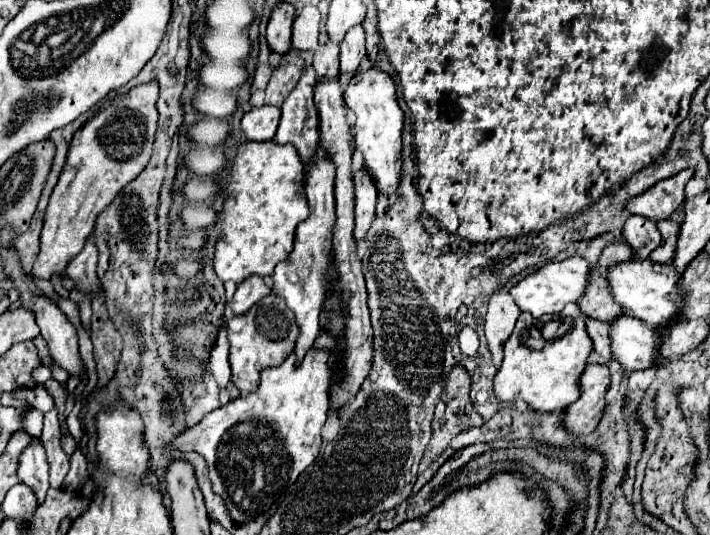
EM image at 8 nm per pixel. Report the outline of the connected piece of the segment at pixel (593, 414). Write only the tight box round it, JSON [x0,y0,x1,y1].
[566,364,610,434]

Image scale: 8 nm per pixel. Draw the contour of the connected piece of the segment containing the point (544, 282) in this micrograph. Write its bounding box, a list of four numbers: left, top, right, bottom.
[510,256,590,318]

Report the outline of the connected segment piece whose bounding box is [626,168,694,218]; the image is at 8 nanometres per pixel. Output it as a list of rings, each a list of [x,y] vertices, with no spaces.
[[[682,170],[680,174],[658,182],[656,186],[652,186],[652,190],[646,190],[644,194],[640,194],[640,198],[632,198],[632,202],[628,202],[626,210],[630,214],[638,214],[638,216],[672,216],[684,202],[686,194],[684,194],[684,186],[686,182],[694,176],[694,170]]]

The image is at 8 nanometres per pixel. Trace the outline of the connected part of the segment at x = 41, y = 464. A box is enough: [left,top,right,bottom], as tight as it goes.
[20,442,48,504]

